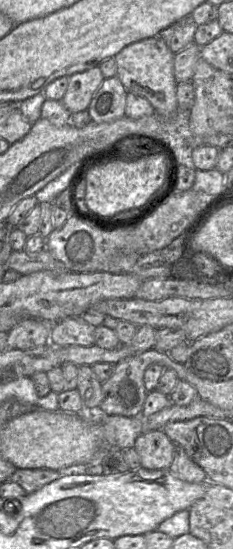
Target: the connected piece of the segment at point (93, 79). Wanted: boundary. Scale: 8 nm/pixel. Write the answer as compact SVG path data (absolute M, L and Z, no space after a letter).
M99 66L69 76L68 87L61 102L71 113L87 110L104 79Z

